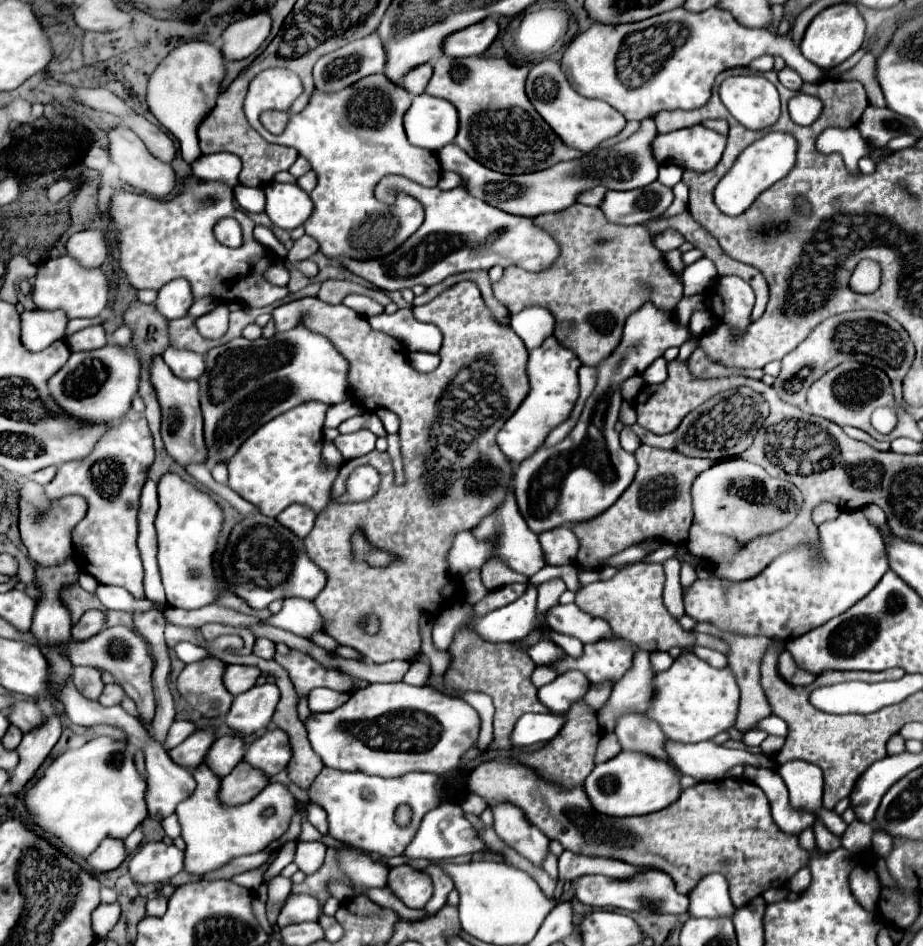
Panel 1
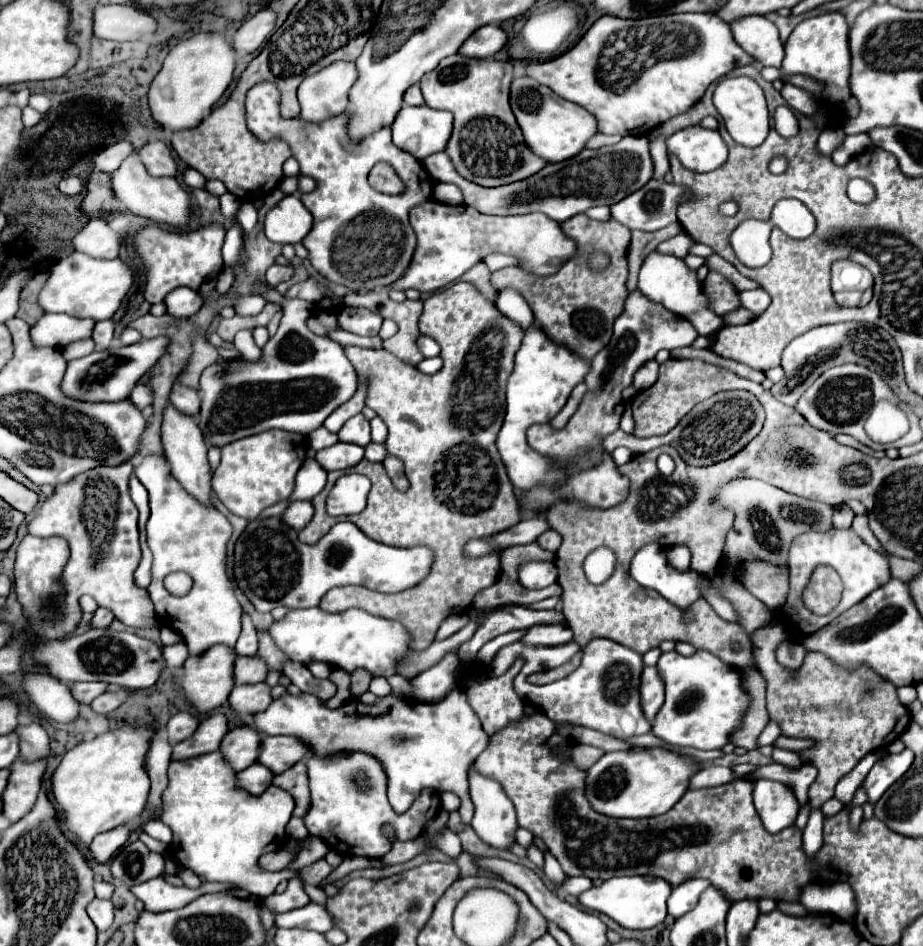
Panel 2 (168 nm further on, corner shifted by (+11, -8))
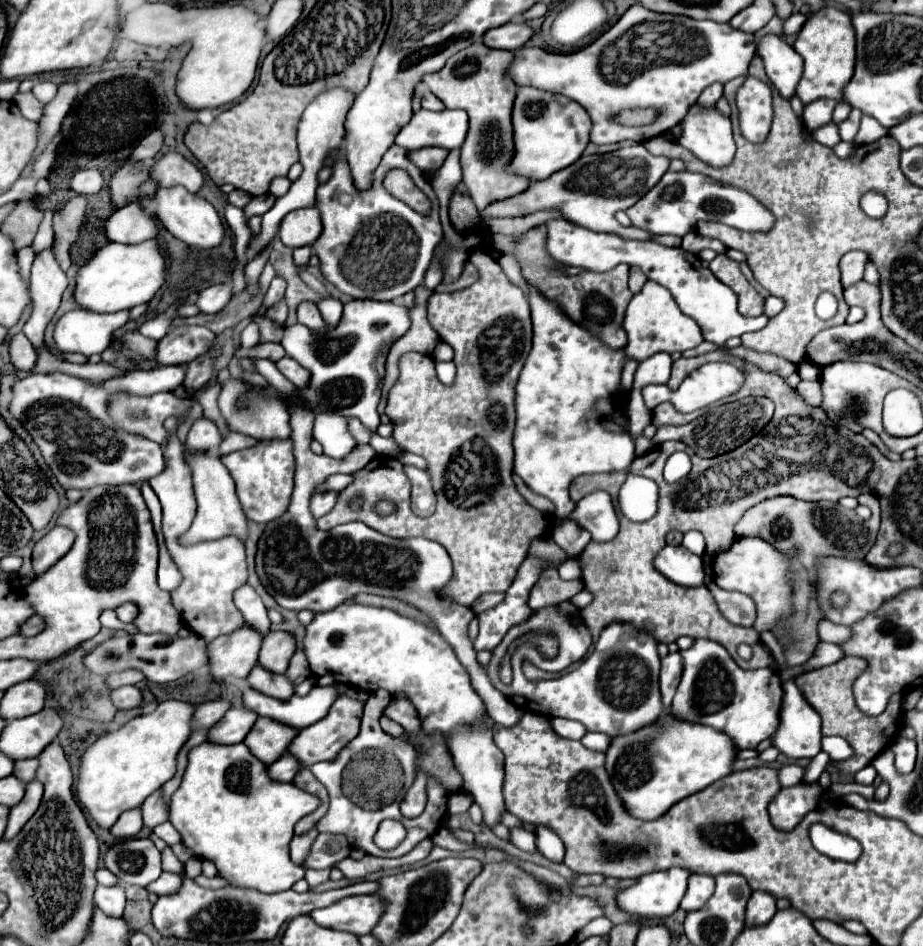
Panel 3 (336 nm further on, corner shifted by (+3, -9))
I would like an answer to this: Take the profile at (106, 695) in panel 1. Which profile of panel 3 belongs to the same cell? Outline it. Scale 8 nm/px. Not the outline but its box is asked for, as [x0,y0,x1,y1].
[110,686,142,708]

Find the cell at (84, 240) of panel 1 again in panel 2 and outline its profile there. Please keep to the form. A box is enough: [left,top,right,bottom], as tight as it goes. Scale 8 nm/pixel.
[72,219,120,259]

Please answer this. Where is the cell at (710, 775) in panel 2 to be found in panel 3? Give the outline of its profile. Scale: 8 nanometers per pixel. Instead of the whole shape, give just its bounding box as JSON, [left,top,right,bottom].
[778,766,804,786]

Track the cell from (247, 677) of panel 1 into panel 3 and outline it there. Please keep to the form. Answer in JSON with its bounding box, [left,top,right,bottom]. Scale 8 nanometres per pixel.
[258,632,296,674]

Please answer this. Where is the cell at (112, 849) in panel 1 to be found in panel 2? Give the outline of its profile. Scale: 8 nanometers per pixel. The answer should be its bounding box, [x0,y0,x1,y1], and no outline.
[90,825,130,863]

